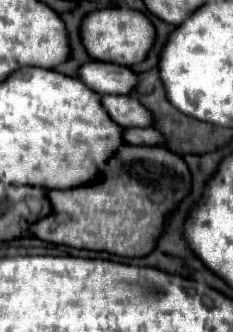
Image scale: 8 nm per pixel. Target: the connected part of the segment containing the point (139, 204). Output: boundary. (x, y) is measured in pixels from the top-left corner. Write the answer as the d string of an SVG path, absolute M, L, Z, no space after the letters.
M123 144L105 160L105 166L101 166L101 174L95 182L71 190L47 190L51 214L31 224L29 234L45 242L73 248L103 250L129 258L147 256L163 228L163 216L189 192L189 168L187 164L169 162L173 158L181 156L163 150L163 146Z

